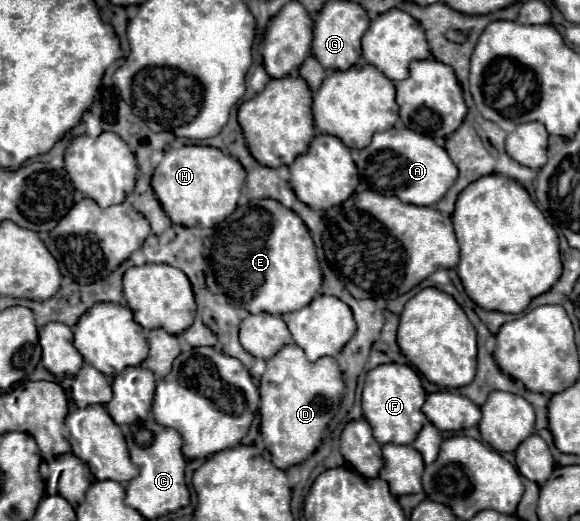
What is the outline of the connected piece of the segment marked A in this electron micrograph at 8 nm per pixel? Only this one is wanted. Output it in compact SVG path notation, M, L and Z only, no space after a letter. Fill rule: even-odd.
M408 128L378 132L370 146L354 150L354 162L360 172L360 190L372 188L384 196L396 196L404 204L414 206L434 206L458 176L458 168L444 148L440 148L432 138Z

